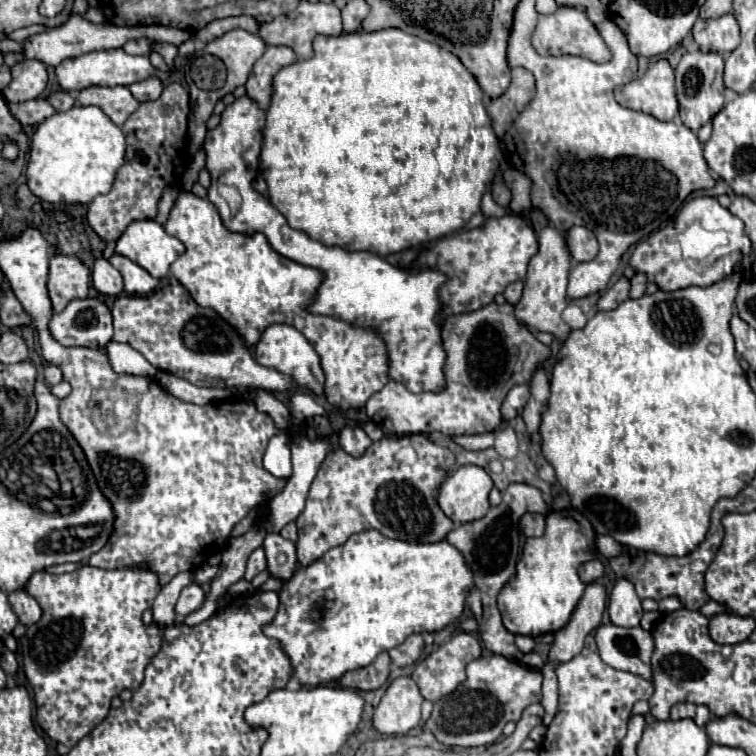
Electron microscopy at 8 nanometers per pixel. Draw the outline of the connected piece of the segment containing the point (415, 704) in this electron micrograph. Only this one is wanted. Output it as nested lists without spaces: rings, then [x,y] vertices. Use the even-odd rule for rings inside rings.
[[[397,677],[385,691],[373,715],[373,727],[383,735],[405,735],[419,725],[423,697],[411,677]]]

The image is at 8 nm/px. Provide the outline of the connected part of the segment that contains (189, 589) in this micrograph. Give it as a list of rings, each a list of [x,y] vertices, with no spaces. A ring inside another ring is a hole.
[[[191,583],[191,585],[187,585],[187,587],[181,591],[179,601],[177,601],[177,605],[175,605],[175,613],[181,615],[181,617],[185,617],[185,615],[189,615],[191,611],[199,609],[201,603],[203,603],[203,599],[205,599],[205,591],[203,591],[199,585]]]

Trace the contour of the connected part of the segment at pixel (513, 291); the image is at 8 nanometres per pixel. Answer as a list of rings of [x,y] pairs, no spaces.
[[[515,281],[515,283],[511,283],[507,289],[505,289],[505,299],[511,303],[511,305],[515,305],[519,299],[521,299],[521,293],[523,293],[523,283],[521,281]]]

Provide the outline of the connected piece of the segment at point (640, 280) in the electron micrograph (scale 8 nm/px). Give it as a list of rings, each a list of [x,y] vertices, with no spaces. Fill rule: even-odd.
[[[637,273],[637,275],[631,279],[631,291],[629,291],[629,297],[631,297],[631,299],[639,299],[639,297],[645,293],[645,287],[647,287],[645,275]]]

